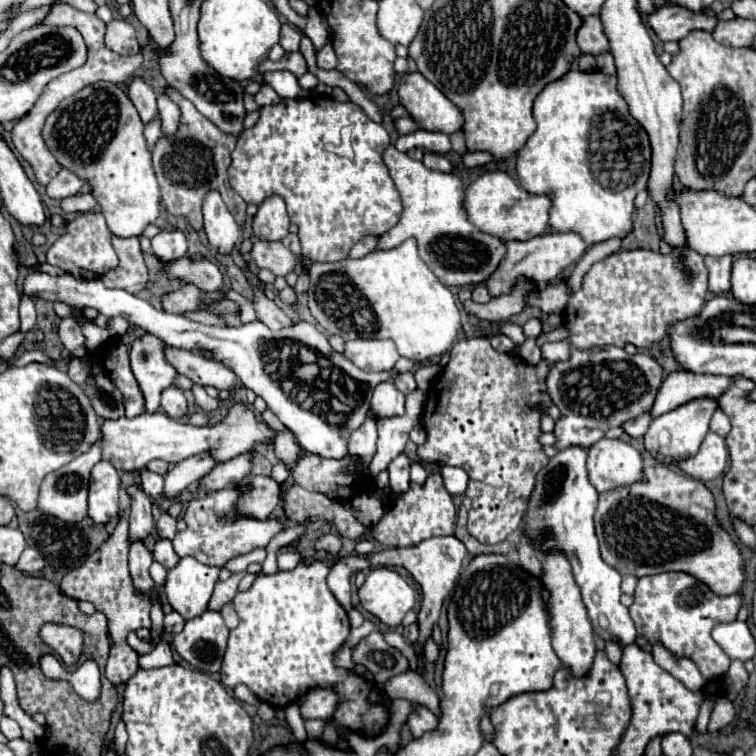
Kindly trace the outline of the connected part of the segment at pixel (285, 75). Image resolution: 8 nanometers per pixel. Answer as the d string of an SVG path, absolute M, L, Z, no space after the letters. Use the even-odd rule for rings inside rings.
M273 71L273 73L265 73L263 75L263 81L267 85L271 85L275 89L275 93L279 97L289 97L289 99L295 99L295 97L303 97L305 91L301 89L297 77L289 71Z

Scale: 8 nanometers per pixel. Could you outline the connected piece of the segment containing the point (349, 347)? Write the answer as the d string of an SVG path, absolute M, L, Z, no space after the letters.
M377 339L345 341L343 355L363 371L389 371L399 359L393 341L377 341Z

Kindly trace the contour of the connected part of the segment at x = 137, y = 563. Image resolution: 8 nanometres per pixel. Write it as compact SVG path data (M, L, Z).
M133 541L131 543L131 551L129 551L129 571L133 577L133 583L139 591L147 593L153 599L153 589L155 583L149 575L149 565L153 563L153 555L151 551L145 547L143 541Z

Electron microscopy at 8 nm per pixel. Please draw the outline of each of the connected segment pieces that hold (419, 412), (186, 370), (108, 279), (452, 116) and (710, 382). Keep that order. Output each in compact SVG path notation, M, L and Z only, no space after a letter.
M420 389L406 396L407 413L401 416L377 418L377 453L369 465L371 475L387 469L387 465L405 449L409 431L422 421L427 394Z
M165 345L165 359L181 375L189 377L193 383L211 385L217 391L231 389L231 387L239 385L237 375L229 367L225 367L225 365L213 361L213 359L205 359L205 357L193 353L193 351L185 351L185 349Z
M113 235L113 247L119 255L117 269L101 277L105 287L125 289L129 293L139 293L147 285L147 267L139 247L139 237L117 237Z
M407 73L399 81L399 101L425 131L451 135L461 131L463 113L421 73Z
M675 371L667 375L663 381L657 399L651 409L651 417L659 417L663 413L669 413L693 399L719 399L729 385L733 383L733 377L729 375L705 375L705 373L693 373L693 371Z

